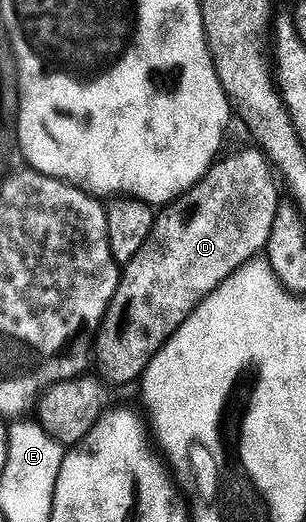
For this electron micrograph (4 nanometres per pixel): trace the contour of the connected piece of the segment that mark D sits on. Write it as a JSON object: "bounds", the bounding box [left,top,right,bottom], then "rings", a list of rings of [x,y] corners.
{"bounds":[95,148,283,386],"rings":[[[258,148],[247,149],[241,151],[227,159],[214,162],[209,173],[199,182],[193,189],[189,189],[183,196],[178,197],[176,201],[164,206],[157,213],[157,222],[151,231],[151,239],[147,239],[147,243],[143,243],[143,251],[139,251],[139,255],[135,255],[135,259],[131,259],[131,263],[127,263],[121,270],[121,282],[115,291],[115,299],[111,299],[109,310],[105,312],[105,317],[101,321],[101,327],[95,334],[95,369],[99,372],[100,380],[106,386],[113,385],[129,385],[140,382],[145,375],[145,368],[153,362],[153,356],[165,346],[166,341],[176,333],[179,326],[196,311],[210,295],[216,291],[235,271],[239,271],[239,267],[243,267],[247,262],[260,258],[262,254],[268,250],[269,240],[271,239],[271,231],[277,222],[277,212],[283,204],[283,193],[277,190],[275,183],[275,173],[272,166],[268,162],[268,158]]]}

